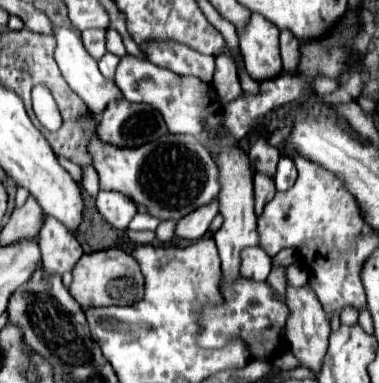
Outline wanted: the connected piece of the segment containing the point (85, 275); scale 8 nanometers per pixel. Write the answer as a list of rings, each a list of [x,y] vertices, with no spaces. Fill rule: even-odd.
[[[111,248],[93,254],[83,254],[71,272],[73,280],[69,284],[71,296],[83,306],[109,306],[109,304],[133,304],[143,298],[143,276],[139,274],[137,262],[123,250]]]

